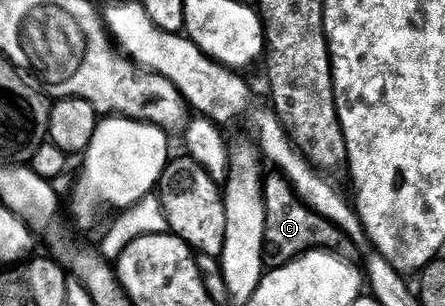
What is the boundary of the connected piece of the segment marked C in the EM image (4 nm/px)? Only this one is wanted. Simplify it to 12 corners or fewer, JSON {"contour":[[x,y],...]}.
{"contour":[[282,174],[263,181],[263,263],[280,268],[339,250],[336,224]]}

